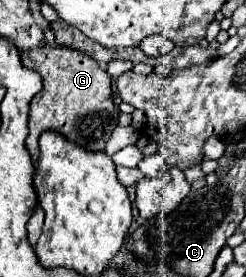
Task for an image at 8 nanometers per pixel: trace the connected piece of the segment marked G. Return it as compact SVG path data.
M41 46L31 52L21 52L27 68L35 70L43 78L43 90L31 100L29 112L29 136L27 150L31 152L33 164L39 164L39 136L41 132L53 130L63 134L67 140L83 146L91 152L105 152L105 144L113 130L117 128L117 108L113 104L111 76L105 66L95 62L93 58L61 46Z

